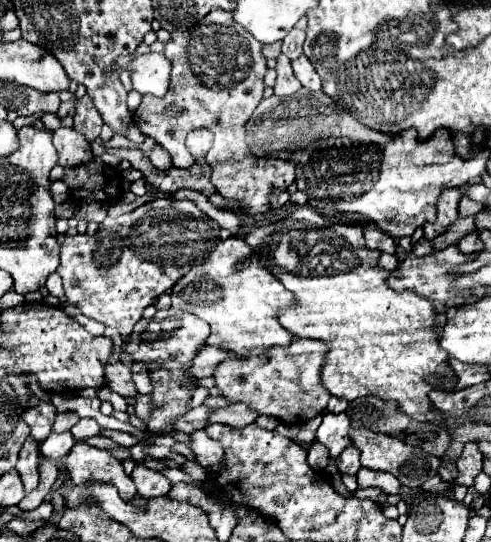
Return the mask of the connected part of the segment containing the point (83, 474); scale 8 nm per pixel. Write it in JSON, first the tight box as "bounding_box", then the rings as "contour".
{"bounding_box":[66,443,136,499],"contour":[[[76,443],[72,451],[66,455],[66,473],[72,483],[84,485],[88,479],[104,481],[118,487],[122,499],[136,497],[136,487],[132,479],[126,475],[122,463],[112,457],[108,451],[100,451],[96,447]]]}

